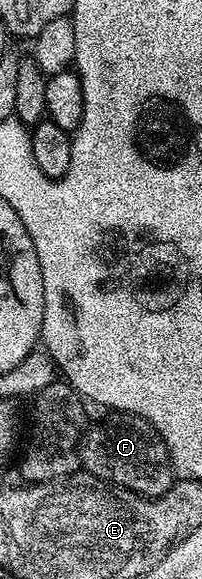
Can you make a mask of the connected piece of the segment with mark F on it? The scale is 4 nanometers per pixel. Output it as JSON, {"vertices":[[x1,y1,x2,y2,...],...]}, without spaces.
{"vertices":[[118,412,110,417,114,418,87,429,80,447,81,469,145,498,156,499,167,494,176,481,176,475,174,465,170,463,170,453,158,430,139,414]]}

